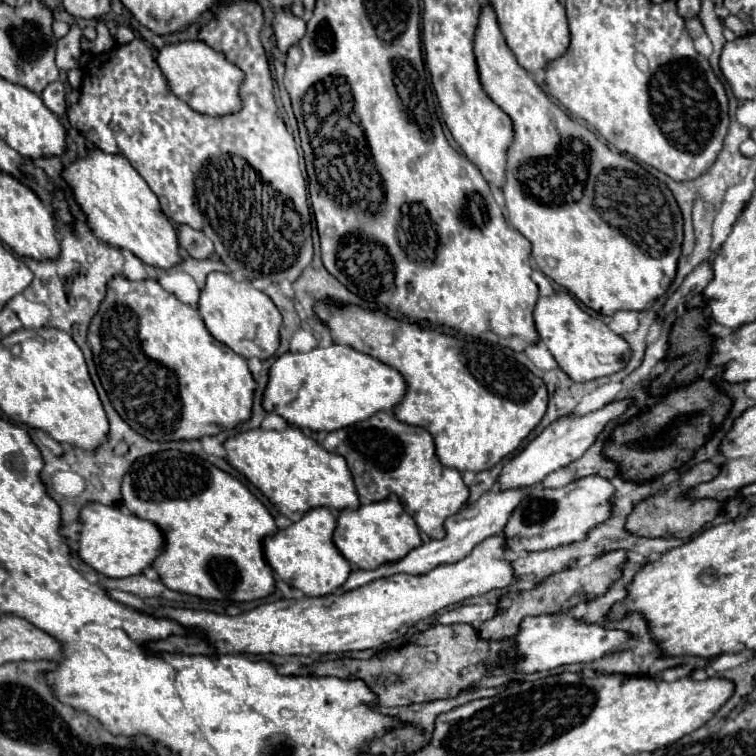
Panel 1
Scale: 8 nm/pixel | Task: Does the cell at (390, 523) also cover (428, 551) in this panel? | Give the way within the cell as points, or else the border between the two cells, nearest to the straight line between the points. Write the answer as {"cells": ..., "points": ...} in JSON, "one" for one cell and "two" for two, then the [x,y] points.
{"cells":"two","points":[[381,566],[384,563],[396,562],[396,559],[403,558],[404,555],[408,554],[408,551],[420,546],[424,539]]}

